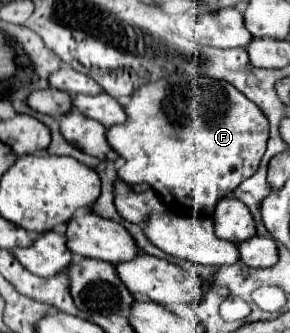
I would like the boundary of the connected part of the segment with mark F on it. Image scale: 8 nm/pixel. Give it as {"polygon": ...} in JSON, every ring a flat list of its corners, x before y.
{"polygon":[[173,74,173,76,163,76,155,82,147,82,143,84,141,88,137,88,131,96,131,102,125,106,125,114,127,114,127,120,123,124,115,124,111,128,107,128,107,142,111,144,111,148,115,152,119,152,119,156,125,158,125,164,119,168,119,176,121,180,125,180,127,184,135,186,135,184,149,184,157,196,161,198,161,202,171,210,171,212,177,212,177,214,187,214,187,216,199,216,199,218,205,218,205,216,211,216,213,210,215,210,215,204,219,198,231,194,245,178,253,176,253,172,257,170,263,154,265,154,265,148,267,148,267,138,269,138,269,122,267,118,263,116,263,112,249,100,245,98,237,88,233,88,229,82,221,82,221,80,211,80,211,78,187,78,187,76,179,76,179,74]]}

